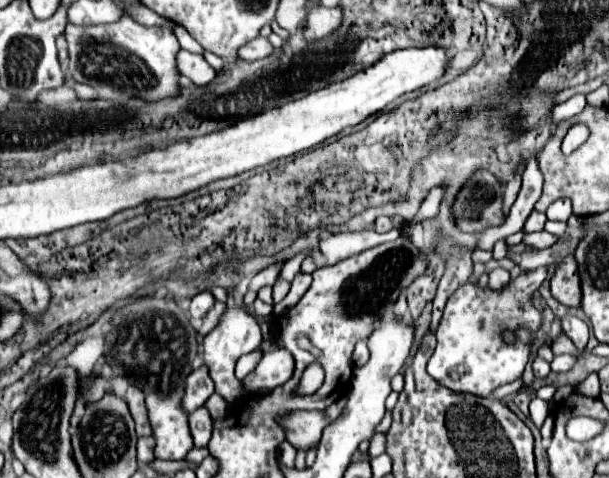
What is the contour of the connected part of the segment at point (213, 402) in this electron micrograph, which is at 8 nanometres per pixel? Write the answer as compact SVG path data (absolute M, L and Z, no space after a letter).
M212 394L206 402L206 408L212 418L222 418L224 416L224 400L218 394Z

